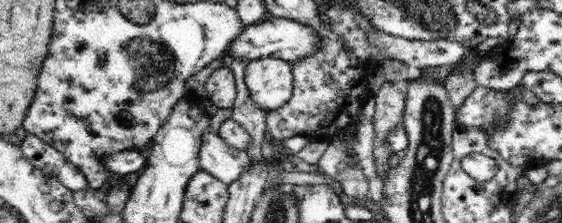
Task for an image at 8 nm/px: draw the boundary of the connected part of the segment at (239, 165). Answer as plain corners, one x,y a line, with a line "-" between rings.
204,131
199,149
199,168
220,181
230,185
242,173
246,173
253,161
246,150
238,150
227,145
221,137
212,132

